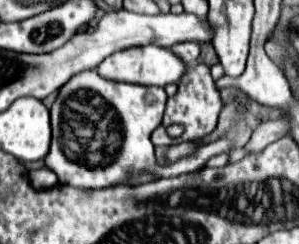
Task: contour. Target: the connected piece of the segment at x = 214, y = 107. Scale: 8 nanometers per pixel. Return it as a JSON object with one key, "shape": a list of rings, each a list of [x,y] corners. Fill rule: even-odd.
{"shape":[[[198,63],[194,67],[188,67],[186,73],[182,75],[182,81],[178,83],[178,91],[174,97],[168,97],[166,103],[166,113],[164,113],[164,121],[162,125],[151,135],[151,141],[155,147],[170,146],[181,142],[196,141],[211,133],[217,125],[220,111],[224,107],[222,99],[220,99],[220,91],[214,85],[214,79],[210,75],[210,67],[204,63]],[[178,123],[184,127],[184,133],[180,137],[170,137],[166,133],[166,127]]]}

